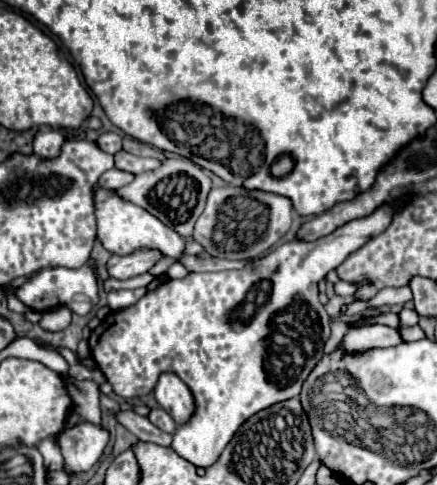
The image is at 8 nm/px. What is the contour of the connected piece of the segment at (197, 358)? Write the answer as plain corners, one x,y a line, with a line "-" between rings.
403,201
383,205
371,215
349,221
331,235
311,243
297,239
287,241
267,255
253,259
243,269
189,273
183,279
169,279
161,283
155,291
143,295
135,305
111,311
91,333
89,347
97,367
111,383
113,391
125,399
147,395
155,387
161,373
173,371
179,375
195,397
195,411
185,425
177,427
171,447
195,467
207,469
217,461
243,421
269,405
299,395
305,377
323,357
323,345
331,335
331,317
319,301
317,283
327,275
327,271
341,265
353,251
383,233
391,223
393,211
401,205

